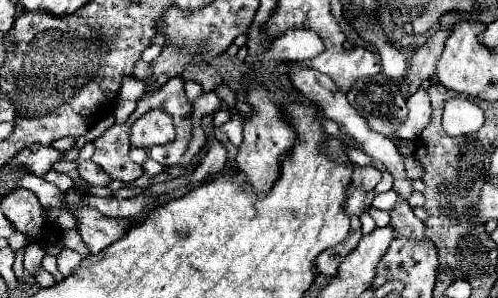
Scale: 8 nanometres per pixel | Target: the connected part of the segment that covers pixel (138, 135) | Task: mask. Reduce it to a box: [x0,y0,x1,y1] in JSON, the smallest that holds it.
[131,109,175,145]

